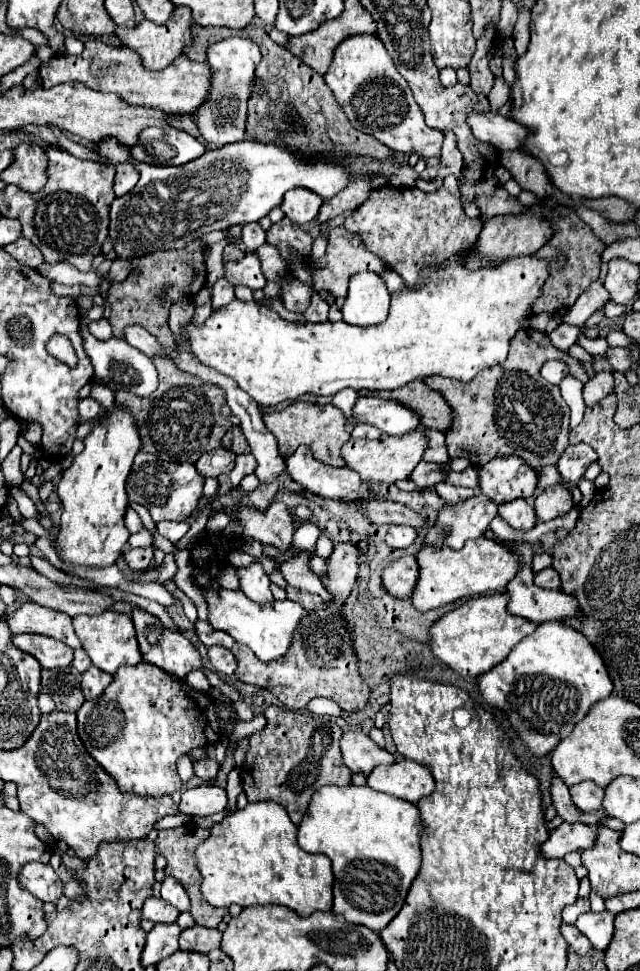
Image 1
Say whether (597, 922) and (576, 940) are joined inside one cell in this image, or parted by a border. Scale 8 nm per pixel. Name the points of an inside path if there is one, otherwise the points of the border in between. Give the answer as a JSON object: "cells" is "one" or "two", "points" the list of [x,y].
{"cells":"two","points":[[574,924],[575,927],[577,927],[577,929],[579,929],[579,931],[583,933],[583,935],[587,936],[587,939],[591,942],[592,948]]}

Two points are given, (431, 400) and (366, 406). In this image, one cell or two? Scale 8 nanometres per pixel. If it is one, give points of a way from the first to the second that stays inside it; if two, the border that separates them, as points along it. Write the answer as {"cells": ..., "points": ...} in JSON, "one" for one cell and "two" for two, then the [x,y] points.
{"cells":"two","points":[[361,396],[375,396],[401,403],[401,405],[411,409],[411,411],[414,411],[419,416],[420,424]]}

